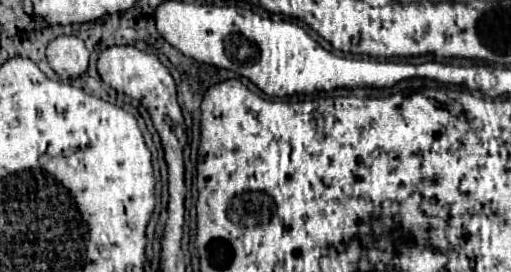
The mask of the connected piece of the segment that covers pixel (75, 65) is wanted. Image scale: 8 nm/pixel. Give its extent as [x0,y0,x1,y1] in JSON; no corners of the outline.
[47,35,89,81]

